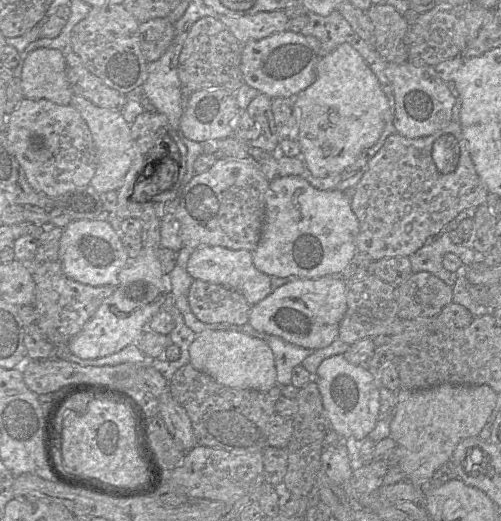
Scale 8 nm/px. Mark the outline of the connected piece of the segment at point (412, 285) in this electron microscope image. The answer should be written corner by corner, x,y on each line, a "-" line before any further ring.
429,272
413,273
396,287
399,319
431,318
453,299
452,287

